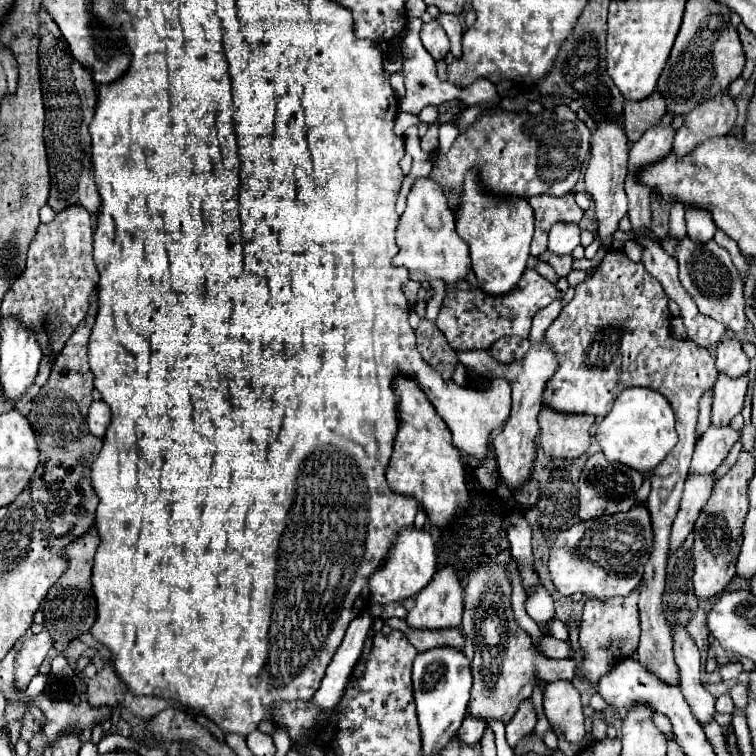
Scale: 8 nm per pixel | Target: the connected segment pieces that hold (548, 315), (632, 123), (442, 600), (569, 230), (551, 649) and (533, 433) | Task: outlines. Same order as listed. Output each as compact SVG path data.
M554 300L552 304L548 304L546 308L538 310L536 316L534 316L534 322L532 322L532 330L530 330L530 342L536 344L538 340L542 340L544 332L548 330L550 322L560 314L562 310L562 300Z
M658 90L638 102L624 102L624 130L630 142L636 142L666 112L666 102Z
M442 566L432 582L414 596L414 608L408 612L412 628L452 628L462 622L462 586L452 566Z
M554 224L548 234L548 250L554 254L572 254L580 244L578 224Z
M548 636L542 638L542 648L544 648L544 654L548 658L574 658L576 656L574 648L568 642L562 642L562 640L556 640L556 638L548 638Z
M542 340L540 344L530 346L530 350L520 360L516 360L508 366L504 366L496 358L492 358L488 350L464 350L464 352L456 350L456 354L458 354L458 362L464 364L464 368L478 370L480 374L490 374L490 376L504 374L508 378L508 382L512 384L512 412L510 412L502 432L490 440L490 446L494 450L496 466L498 466L498 472L500 472L504 484L506 486L522 486L530 476L532 460L536 454L538 414L542 408L542 392L548 384L548 378L552 378L558 368L556 352Z

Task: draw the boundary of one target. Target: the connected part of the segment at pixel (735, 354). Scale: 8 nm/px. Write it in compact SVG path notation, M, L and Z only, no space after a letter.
M728 336L718 344L716 368L718 368L718 372L726 372L730 378L738 378L740 374L748 372L750 362L748 362L738 338Z

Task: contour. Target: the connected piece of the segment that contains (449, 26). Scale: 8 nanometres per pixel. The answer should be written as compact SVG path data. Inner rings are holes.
M440 13L436 18L446 31L450 40L450 50L456 59L460 59L463 55L461 39L462 39L462 23L458 16L454 14Z

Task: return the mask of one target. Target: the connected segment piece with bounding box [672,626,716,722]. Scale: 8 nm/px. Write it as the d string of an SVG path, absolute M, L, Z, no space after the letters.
M684 626L672 628L674 658L680 670L680 690L692 708L698 722L712 720L716 698L702 686L700 680L700 652Z

